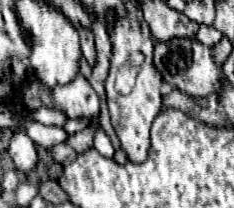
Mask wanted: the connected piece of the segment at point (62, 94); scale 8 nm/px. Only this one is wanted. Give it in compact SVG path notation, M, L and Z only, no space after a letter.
M78 75L74 81L66 85L56 85L52 89L52 99L60 111L64 111L70 119L76 117L98 117L100 101L92 85L86 77Z

